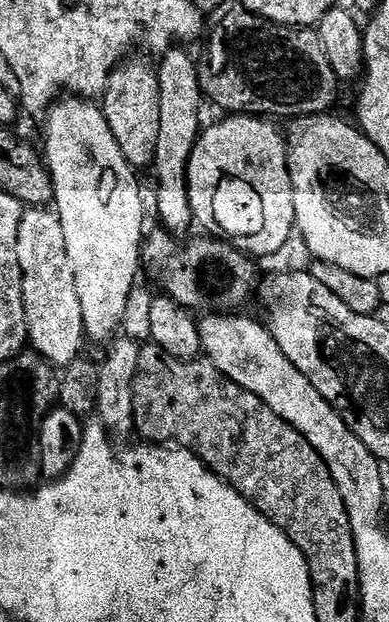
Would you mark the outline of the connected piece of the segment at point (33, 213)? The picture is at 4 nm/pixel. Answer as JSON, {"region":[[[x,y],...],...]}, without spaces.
{"region":[[[34,206],[23,211],[18,235],[18,261],[22,271],[22,297],[26,311],[26,335],[33,351],[61,370],[83,355],[82,343],[87,343],[84,314],[80,310],[80,298],[76,294],[74,267],[68,262],[68,246],[64,242],[64,226],[60,226],[57,211]]]}

